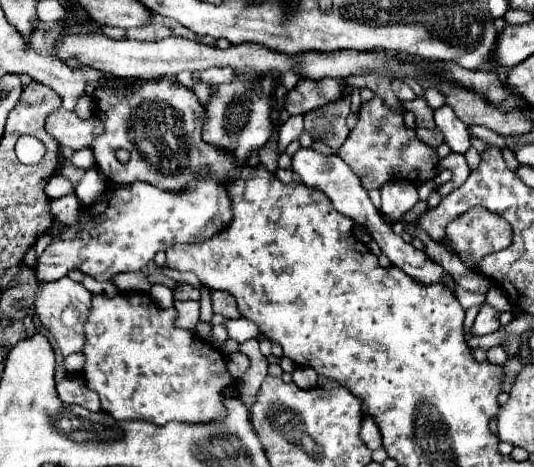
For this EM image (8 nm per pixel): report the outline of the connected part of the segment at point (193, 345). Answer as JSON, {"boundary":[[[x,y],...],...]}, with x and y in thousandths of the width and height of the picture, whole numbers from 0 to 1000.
{"boundary":[[[232,627],[232,632],[221,632],[213,640],[202,640],[195,632],[176,632],[172,666],[169,666],[169,679],[165,679],[157,700],[161,700],[161,739],[157,739],[157,752],[154,752],[161,760],[157,812],[161,812],[165,833],[187,846],[191,880],[206,884],[213,897],[221,897],[221,901],[277,901],[277,906],[288,906],[288,910],[311,910],[318,901],[333,901],[333,906],[393,906],[393,901],[416,901],[423,893],[423,872],[416,867],[416,846],[419,846],[423,833],[438,829],[438,812],[423,794],[419,760],[412,752],[404,752],[390,730],[375,726],[363,709],[330,700],[318,662],[300,662],[277,632],[270,632],[270,627]]]}

